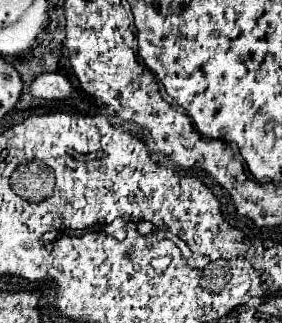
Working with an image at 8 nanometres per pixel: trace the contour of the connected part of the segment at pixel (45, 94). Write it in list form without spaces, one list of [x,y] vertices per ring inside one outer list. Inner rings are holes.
[[[43,73],[31,83],[29,91],[43,99],[67,99],[73,93],[73,85],[61,73]]]

